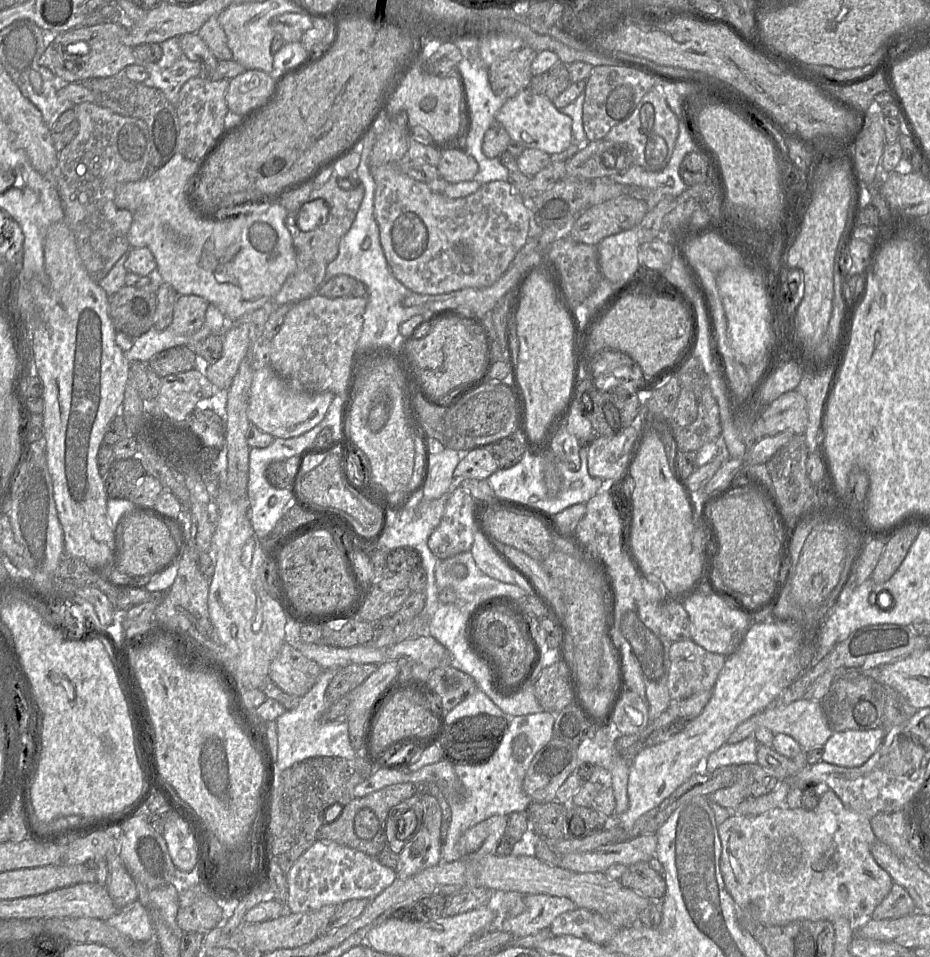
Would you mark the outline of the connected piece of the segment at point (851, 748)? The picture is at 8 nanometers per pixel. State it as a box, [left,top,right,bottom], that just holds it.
[822,727,885,767]

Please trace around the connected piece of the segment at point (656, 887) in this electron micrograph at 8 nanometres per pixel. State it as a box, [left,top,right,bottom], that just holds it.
[619,862,666,901]

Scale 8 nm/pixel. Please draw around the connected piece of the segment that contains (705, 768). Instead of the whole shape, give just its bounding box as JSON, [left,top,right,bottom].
[694,737,758,775]

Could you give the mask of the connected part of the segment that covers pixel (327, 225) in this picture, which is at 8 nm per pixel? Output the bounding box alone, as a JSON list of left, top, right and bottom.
[273,170,364,308]

